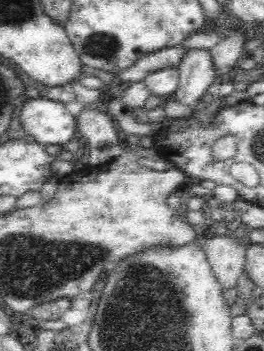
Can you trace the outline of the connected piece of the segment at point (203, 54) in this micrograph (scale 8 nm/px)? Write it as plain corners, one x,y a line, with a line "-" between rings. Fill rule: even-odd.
204,49
186,50
177,69
178,86
176,92
169,98
177,100
180,104
186,104
188,108
194,106
206,94
208,87
217,81
218,71
212,63
210,53

